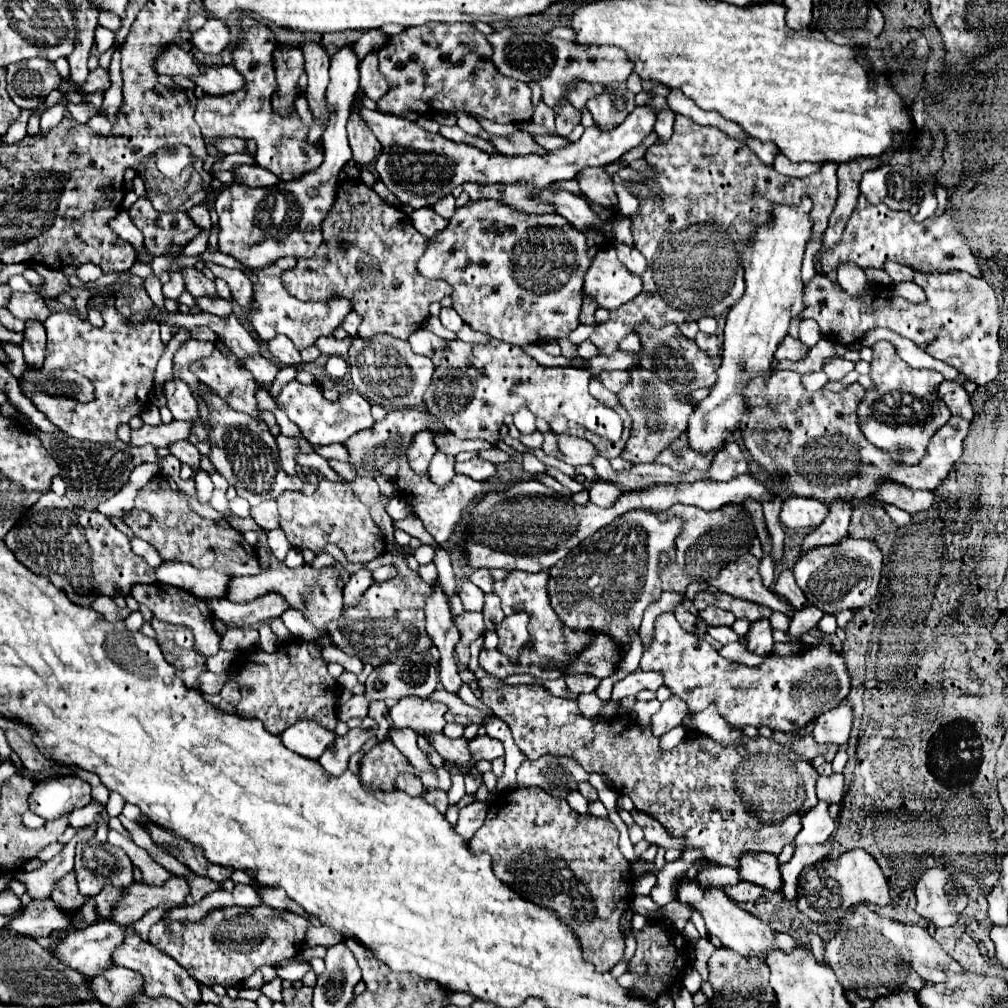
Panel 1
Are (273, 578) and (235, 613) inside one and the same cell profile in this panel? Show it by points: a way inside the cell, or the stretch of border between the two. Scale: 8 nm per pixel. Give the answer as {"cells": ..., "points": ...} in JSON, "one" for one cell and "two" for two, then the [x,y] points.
{"cells":"two","points":[[227,598],[234,603],[245,603],[256,600],[259,596],[273,591],[284,596],[295,608]]}

